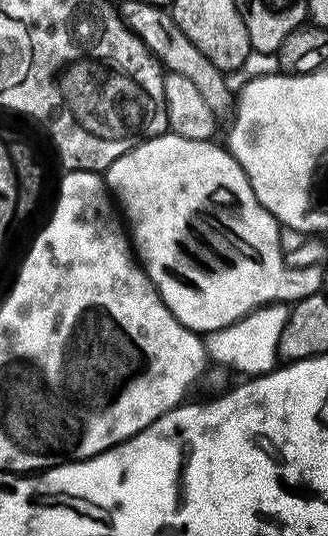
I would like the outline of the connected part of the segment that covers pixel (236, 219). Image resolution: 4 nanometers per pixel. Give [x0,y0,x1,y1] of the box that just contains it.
[105,132,295,332]

